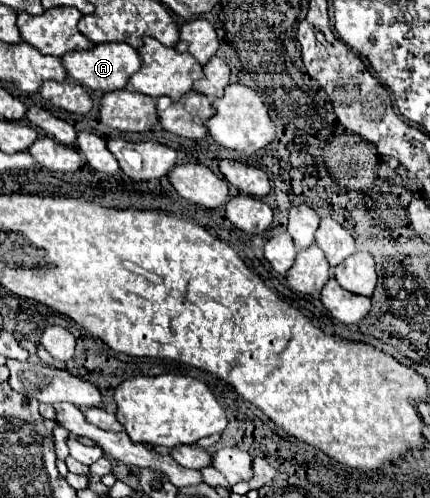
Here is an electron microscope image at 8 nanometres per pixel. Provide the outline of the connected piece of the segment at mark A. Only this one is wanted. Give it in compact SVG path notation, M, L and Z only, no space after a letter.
M105 43L97 45L89 51L71 51L61 57L63 65L71 79L75 79L79 85L93 89L93 91L117 91L123 89L129 81L129 77L141 67L141 59L137 49L133 49L127 43Z

